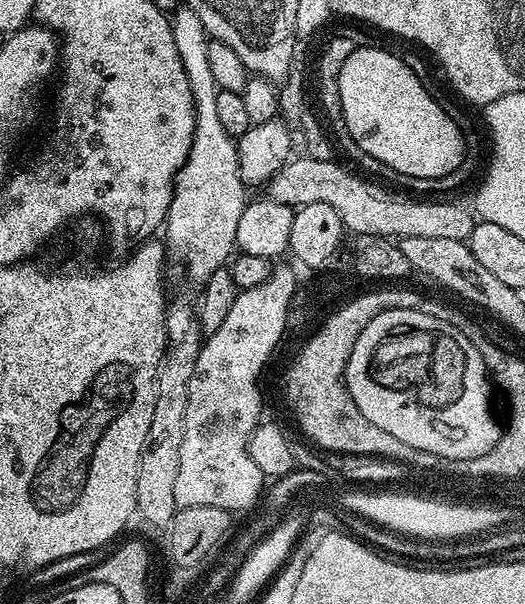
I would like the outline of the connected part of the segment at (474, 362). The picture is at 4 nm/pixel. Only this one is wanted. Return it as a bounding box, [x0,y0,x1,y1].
[344,309,501,458]

